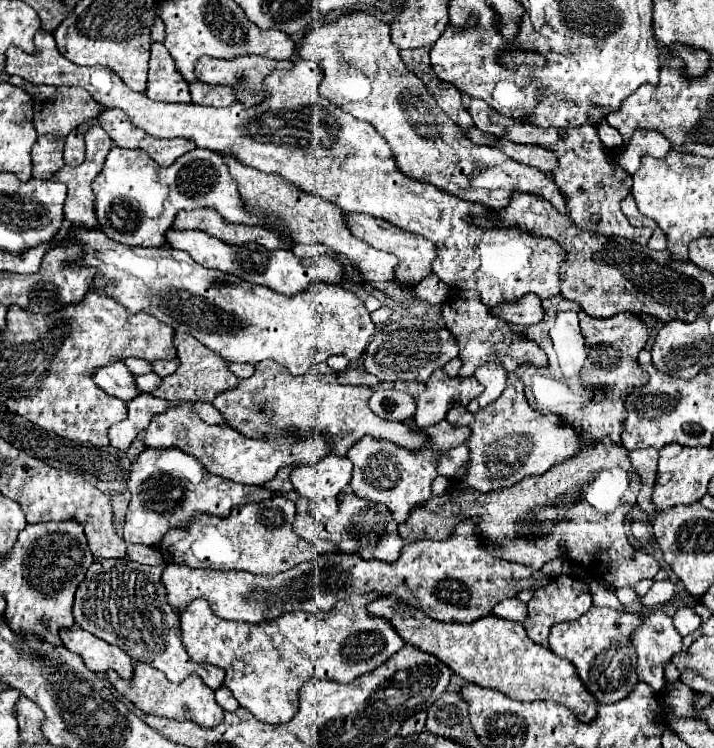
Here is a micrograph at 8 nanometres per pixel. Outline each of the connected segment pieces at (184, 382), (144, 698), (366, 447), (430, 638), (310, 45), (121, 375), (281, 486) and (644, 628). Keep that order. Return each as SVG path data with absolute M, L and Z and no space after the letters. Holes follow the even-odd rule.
M177 333L175 335L175 347L177 347L177 357L179 357L179 367L173 375L165 377L161 385L152 392L158 398L167 401L205 401L212 402L219 393L231 391L239 385L239 377L229 369L229 363L201 345L195 337L187 333Z
M135 661L131 679L121 679L115 671L107 671L107 679L123 697L127 697L137 709L145 711L147 715L169 717L175 721L195 721L197 725L201 725L205 729L217 727L223 721L223 709L215 701L215 691L209 685L205 685L197 673L189 675L181 683L173 683L159 669L151 667L149 663Z
M447 421L431 425L429 429L423 431L425 435L433 435L433 451L425 449L421 453L409 453L407 449L391 445L391 441L377 441L373 437L363 437L347 453L347 459L353 463L353 479L349 483L351 491L363 499L385 503L393 511L397 523L405 523L411 511L431 497L431 481L437 477L435 459L441 453L457 445L463 445L469 437L469 429L453 427Z
M381 597L379 601L369 603L369 613L389 619L407 643L435 655L445 665L449 665L455 675L467 679L469 683L499 689L517 701L553 699L569 707L583 723L595 721L597 717L599 703L585 689L577 669L563 657L557 657L551 649L533 643L527 637L523 625L517 621L487 615L469 625L445 625L441 621L433 621L419 609L409 609L403 601L393 597Z
M359 11L313 29L305 35L299 55L321 65L323 81L319 93L345 113L369 121L393 151L397 169L407 177L433 183L441 191L489 205L495 211L505 209L513 193L533 193L567 215L567 199L549 175L509 159L499 149L473 145L465 131L449 121L427 93L423 81L403 65L399 49L391 43L389 25L375 15ZM481 169L491 171L489 191L477 191L469 185L469 179Z
M113 361L111 365L97 367L91 377L103 391L123 401L129 401L139 395L139 389L133 385L133 373L129 373L123 361Z
M291 465L291 467L283 467L283 469L281 469L271 481L267 481L263 487L273 489L273 491L277 491L277 493L291 491L291 489L293 489L293 485L291 485L291 481L289 481L289 473L291 473L291 469L293 469L293 465Z
M665 613L645 617L637 631L633 631L631 643L639 655L639 681L647 683L655 691L661 691L665 685L663 665L681 651L681 635L673 627L671 617L667 617Z

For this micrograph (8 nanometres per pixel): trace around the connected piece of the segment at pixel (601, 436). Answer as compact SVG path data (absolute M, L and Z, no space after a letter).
M617 313L609 319L597 319L587 315L587 329L583 329L587 343L587 361L579 377L565 379L561 373L553 373L553 367L533 367L523 363L517 367L517 377L525 385L527 401L539 413L555 413L563 423L577 433L581 449L593 449L601 441L621 443L621 429L625 419L625 397L629 391L645 385L647 373L637 363L637 353L647 343L649 331L645 323L633 313Z

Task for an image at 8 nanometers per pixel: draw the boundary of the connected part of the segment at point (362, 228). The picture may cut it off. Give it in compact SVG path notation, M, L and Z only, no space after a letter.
M347 213L345 223L355 237L359 237L367 245L381 249L381 251L387 251L399 259L399 265L395 267L395 277L397 277L395 281L397 283L401 281L401 285L415 287L423 277L427 277L431 273L431 261L435 257L435 245L431 241L427 241L425 237L417 237L415 233L405 233L403 229L389 225L389 221L381 221L377 217L369 217L365 213Z

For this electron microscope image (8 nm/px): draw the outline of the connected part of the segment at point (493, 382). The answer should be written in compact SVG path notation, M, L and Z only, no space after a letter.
M485 363L475 371L475 379L479 383L483 383L487 389L483 393L483 397L475 399L467 409L469 411L477 411L481 407L485 407L487 403L495 401L507 387L507 371L501 363Z

